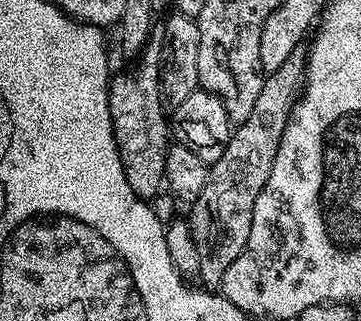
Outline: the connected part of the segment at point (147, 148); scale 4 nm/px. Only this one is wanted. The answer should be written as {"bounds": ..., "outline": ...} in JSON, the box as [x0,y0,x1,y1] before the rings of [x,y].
{"bounds":[109,22,170,201],"outline":[[[155,22],[149,39],[139,54],[138,65],[120,75],[115,74],[109,87],[109,114],[112,116],[113,138],[120,152],[121,166],[132,191],[145,201],[161,191],[165,182],[166,152],[170,146],[169,120],[161,93],[161,66],[165,53],[165,22]]]}

